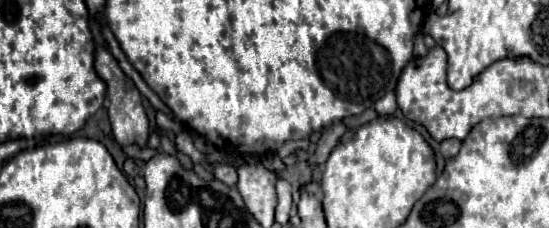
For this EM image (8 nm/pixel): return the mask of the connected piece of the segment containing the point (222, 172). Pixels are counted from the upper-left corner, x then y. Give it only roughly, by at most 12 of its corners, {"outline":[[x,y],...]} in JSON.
{"outline":[[218,164],[214,176],[224,184],[236,184],[238,174],[230,164]]}

